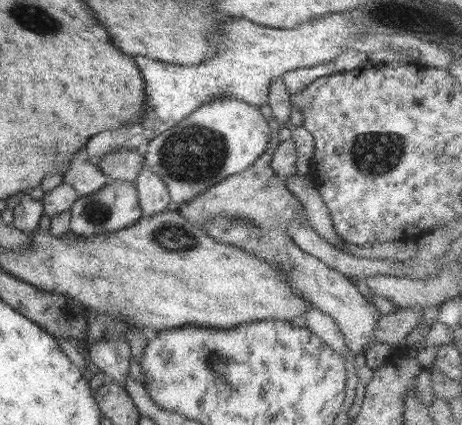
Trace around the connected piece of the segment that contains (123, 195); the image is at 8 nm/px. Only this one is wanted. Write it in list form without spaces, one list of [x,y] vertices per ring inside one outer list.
[[[111,178],[98,192],[77,198],[70,209],[70,231],[82,238],[104,236],[116,232],[118,229],[137,223],[142,216],[135,186],[131,182]]]

